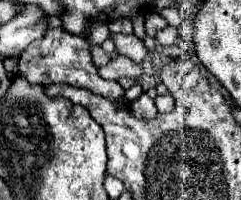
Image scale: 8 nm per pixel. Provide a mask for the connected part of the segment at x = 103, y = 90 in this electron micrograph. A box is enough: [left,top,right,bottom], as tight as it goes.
[18,29,124,101]

